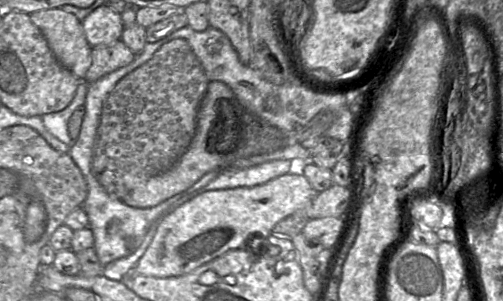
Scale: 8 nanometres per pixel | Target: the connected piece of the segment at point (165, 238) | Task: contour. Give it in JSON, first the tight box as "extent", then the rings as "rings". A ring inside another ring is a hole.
{"extent":[133,173,316,278],"rings":[[[287,173],[253,187],[219,189],[195,195],[166,214],[160,221],[150,245],[138,260],[133,272],[157,278],[180,276],[223,255],[231,249],[248,245],[256,236],[267,236],[273,227],[297,210],[309,206],[316,192],[303,174]]]}

